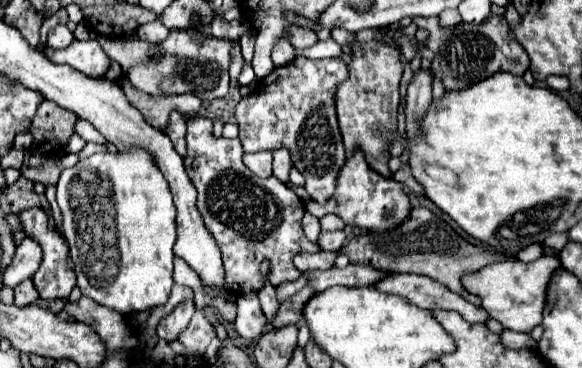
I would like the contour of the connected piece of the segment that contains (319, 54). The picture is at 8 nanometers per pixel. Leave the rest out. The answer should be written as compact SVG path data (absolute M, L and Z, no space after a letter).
M328 38L324 42L316 42L306 52L296 52L296 54L298 56L308 56L308 58L330 58L330 56L340 56L342 48L332 38Z

